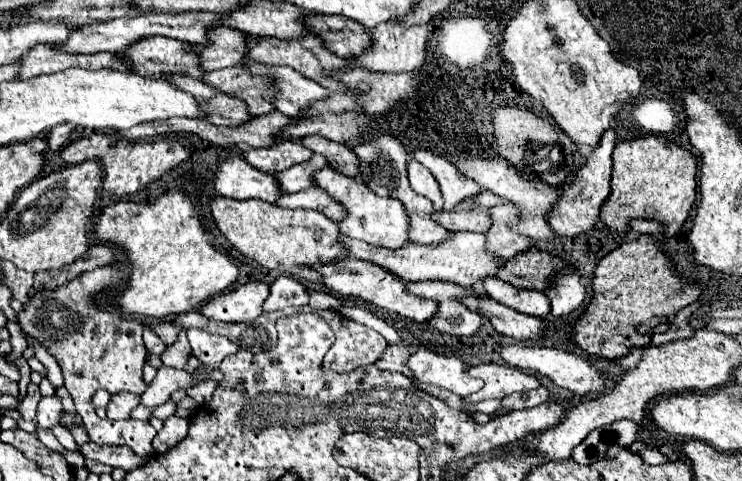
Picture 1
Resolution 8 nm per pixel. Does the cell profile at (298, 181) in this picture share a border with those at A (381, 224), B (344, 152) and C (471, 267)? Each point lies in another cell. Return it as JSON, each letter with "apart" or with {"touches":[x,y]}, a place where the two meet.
{"A":{"touches":[315,173]},"B":{"touches":[324,157]},"C":"apart"}

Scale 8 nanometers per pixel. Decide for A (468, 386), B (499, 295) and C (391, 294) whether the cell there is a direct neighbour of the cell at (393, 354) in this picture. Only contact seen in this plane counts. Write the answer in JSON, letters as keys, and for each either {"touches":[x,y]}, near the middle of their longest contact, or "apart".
{"A":{"touches":[408,366]},"B":"apart","C":"apart"}

